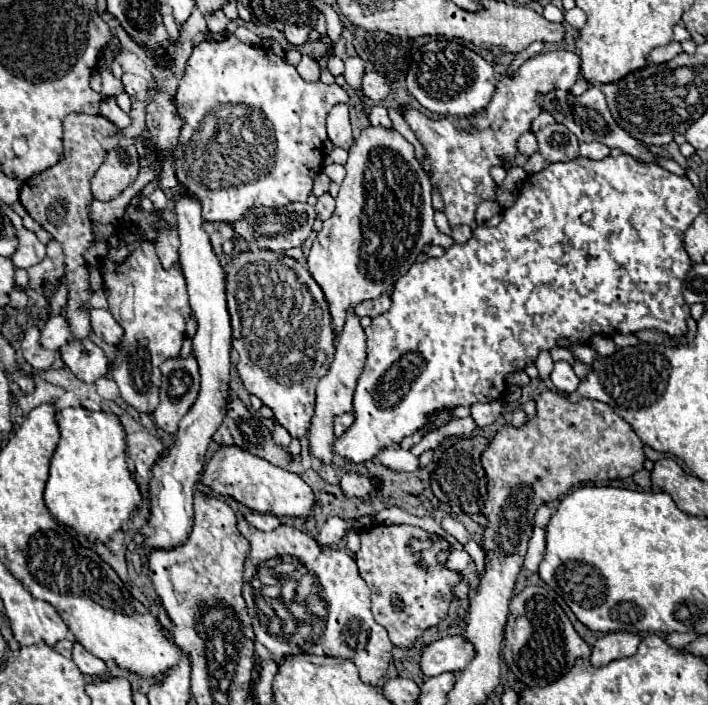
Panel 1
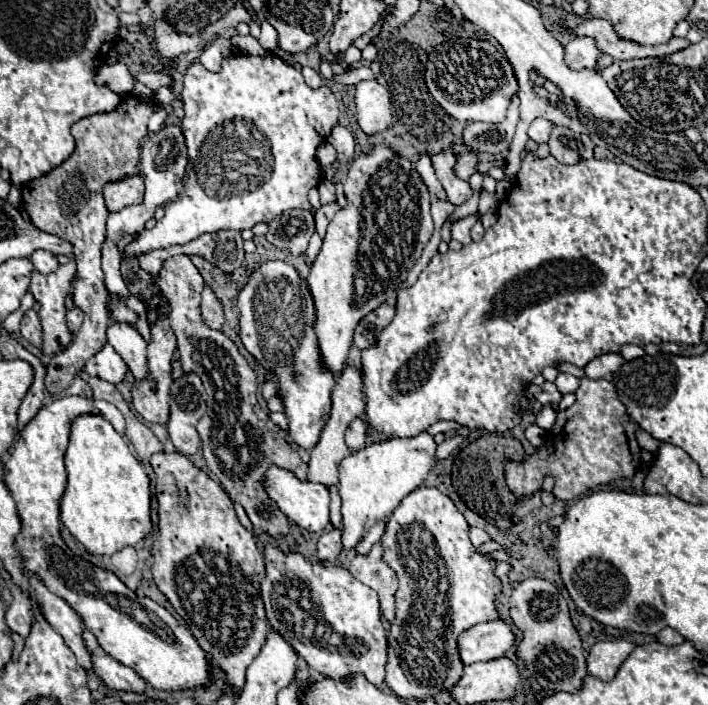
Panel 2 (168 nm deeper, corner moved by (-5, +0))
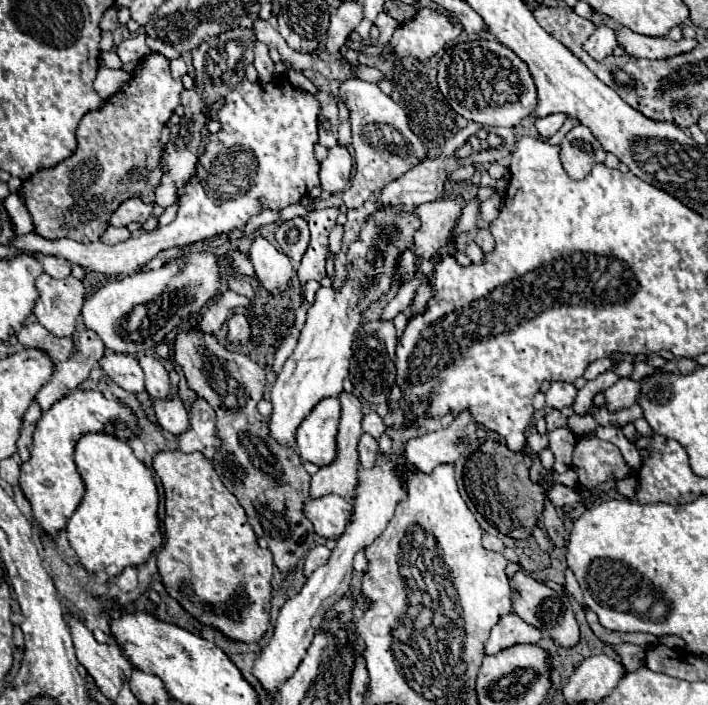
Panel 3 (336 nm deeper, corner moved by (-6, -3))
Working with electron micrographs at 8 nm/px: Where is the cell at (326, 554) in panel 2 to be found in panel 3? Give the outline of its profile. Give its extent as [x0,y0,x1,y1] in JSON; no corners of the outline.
[304,545,330,577]

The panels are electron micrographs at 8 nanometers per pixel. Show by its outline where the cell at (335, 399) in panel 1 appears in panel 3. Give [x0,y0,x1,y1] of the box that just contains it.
[310,393,362,499]

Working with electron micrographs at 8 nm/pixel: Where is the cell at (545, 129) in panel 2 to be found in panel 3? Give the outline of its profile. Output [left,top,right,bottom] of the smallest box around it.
[536,113,566,137]

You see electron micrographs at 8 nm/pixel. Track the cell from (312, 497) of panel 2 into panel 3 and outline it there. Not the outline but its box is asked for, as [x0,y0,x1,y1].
[306,495,352,539]

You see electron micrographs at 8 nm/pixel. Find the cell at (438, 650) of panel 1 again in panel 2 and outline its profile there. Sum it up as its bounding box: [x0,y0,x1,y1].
[457,620,515,664]

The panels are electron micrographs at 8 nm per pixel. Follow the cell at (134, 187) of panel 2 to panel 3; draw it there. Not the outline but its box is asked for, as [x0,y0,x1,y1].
[110,199,152,227]

